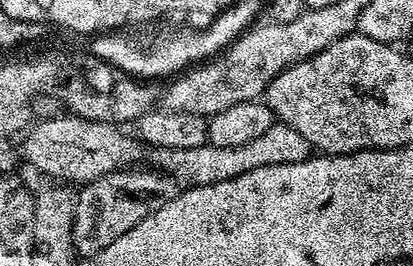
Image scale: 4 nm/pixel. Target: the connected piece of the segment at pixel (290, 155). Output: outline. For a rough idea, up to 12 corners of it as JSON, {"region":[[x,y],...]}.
{"region":[[62,113],[34,122],[23,159],[50,180],[88,185],[133,167],[189,187],[310,158],[275,121],[219,149],[149,147],[116,123]]}

